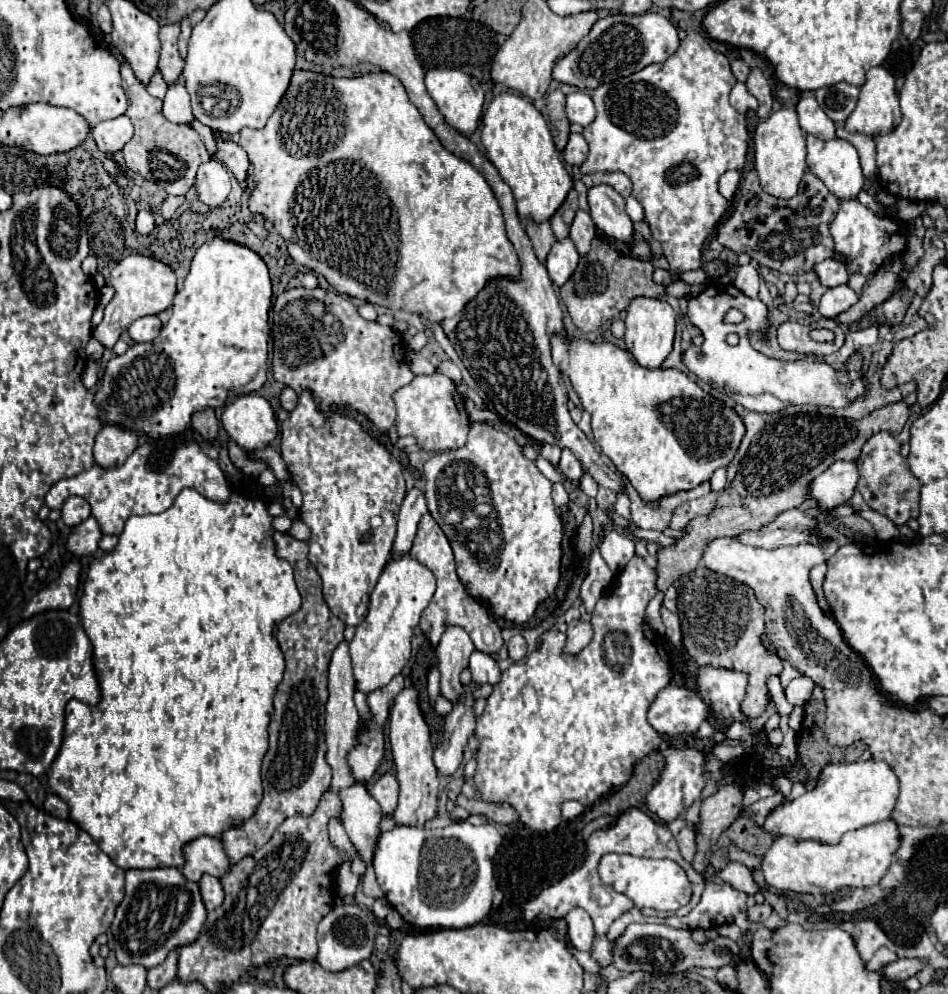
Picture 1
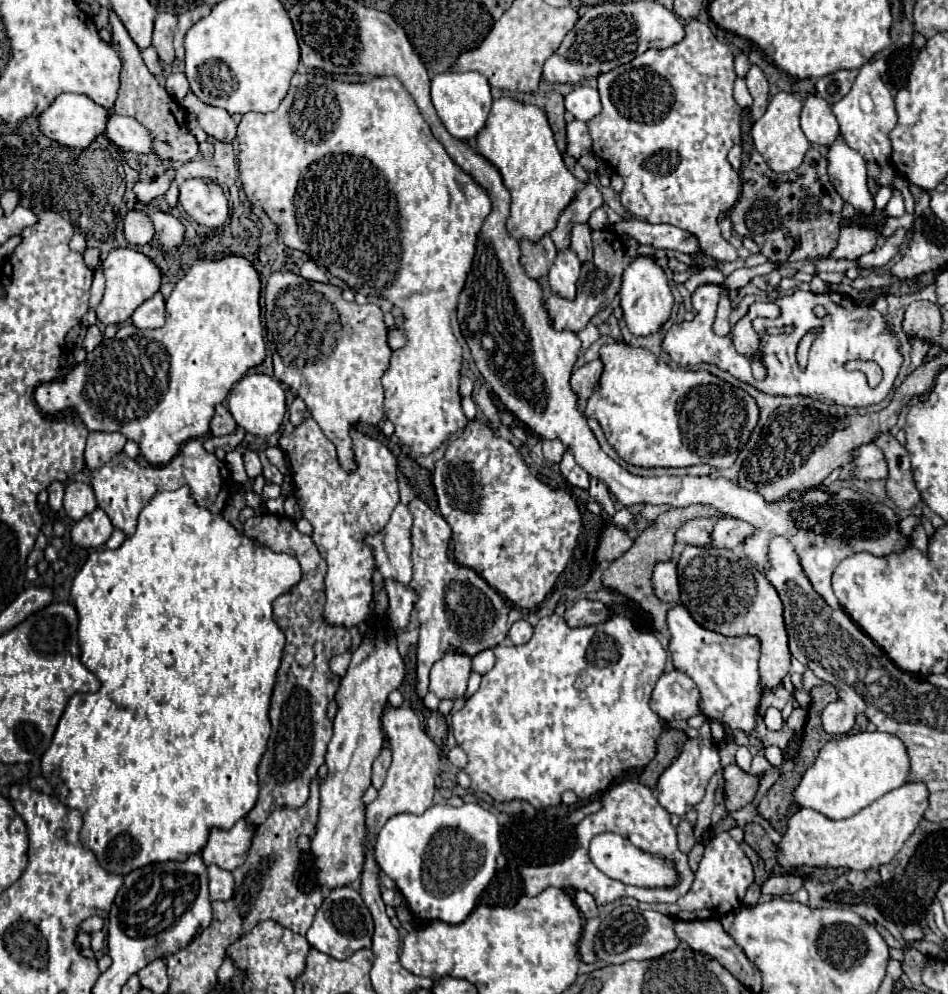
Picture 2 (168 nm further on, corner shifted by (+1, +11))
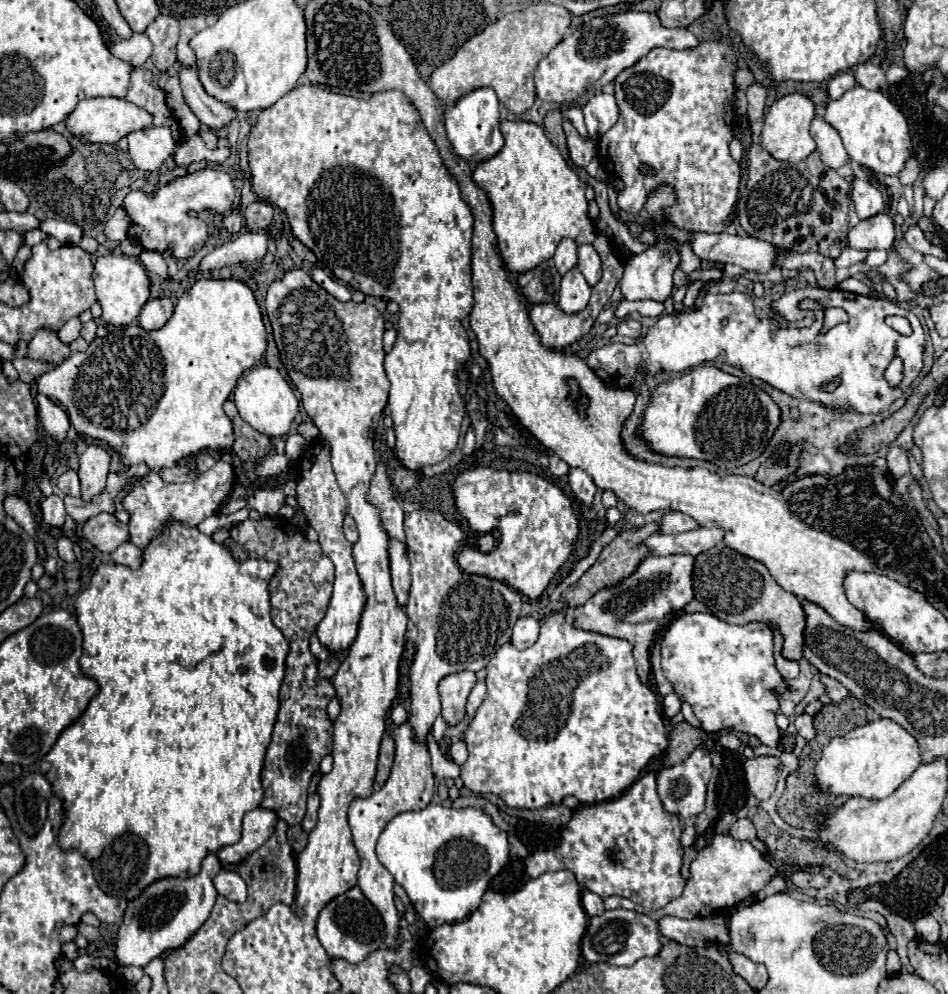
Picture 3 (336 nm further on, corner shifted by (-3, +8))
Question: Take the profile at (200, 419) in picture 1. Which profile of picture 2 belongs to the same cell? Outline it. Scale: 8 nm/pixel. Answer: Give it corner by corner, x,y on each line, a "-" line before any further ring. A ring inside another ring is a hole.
218,404
216,406
216,414
210,422
210,430
214,436
226,436
226,434
234,434
236,430
236,422
230,414
228,408
224,408
224,404

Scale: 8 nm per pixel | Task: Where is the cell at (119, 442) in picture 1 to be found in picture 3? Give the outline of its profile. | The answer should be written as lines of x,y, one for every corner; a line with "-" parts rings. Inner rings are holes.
88,445
80,455
78,477
82,483
82,499
92,499
106,487
106,477
110,473
110,453
102,445

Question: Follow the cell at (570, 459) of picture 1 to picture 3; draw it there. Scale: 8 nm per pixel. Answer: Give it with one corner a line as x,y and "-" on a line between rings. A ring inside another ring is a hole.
572,467
570,473
568,473
568,483
572,487
572,493
586,505
592,505
592,499
594,499
594,493
596,493
596,485
592,481
592,477
578,469
578,467

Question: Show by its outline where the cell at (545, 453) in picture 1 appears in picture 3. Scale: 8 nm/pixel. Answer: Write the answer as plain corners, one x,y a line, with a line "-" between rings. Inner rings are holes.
552,455
550,457
550,471
552,471
552,475
556,475
556,477
562,477
562,475
566,475
568,473
568,463
566,461
562,461
558,455

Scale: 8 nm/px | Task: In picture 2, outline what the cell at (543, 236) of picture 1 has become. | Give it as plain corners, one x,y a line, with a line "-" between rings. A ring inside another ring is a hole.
548,234
536,244
528,240
520,242
520,252
522,252
520,262
524,266
524,272
534,280
540,280
542,276
546,276
556,258
556,248

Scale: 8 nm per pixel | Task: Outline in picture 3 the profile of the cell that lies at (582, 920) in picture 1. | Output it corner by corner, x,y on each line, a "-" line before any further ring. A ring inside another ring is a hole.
584,891
582,893
582,903
584,903
584,911
590,915
590,917
594,917
594,915
602,915
606,909
604,909
604,901
596,895
596,893
592,893
592,891

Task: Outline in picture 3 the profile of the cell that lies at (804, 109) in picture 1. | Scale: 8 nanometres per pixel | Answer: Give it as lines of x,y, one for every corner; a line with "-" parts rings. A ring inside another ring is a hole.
822,115
814,117
814,121
810,125
810,135
814,137
814,141
818,145
818,151
822,155
822,161
828,167
838,169
840,165
844,165
848,161
848,153
842,147
840,133
830,123
826,123

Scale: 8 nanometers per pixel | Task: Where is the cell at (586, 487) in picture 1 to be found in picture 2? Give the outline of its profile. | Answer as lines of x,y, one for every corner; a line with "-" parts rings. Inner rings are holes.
592,478
590,480
590,496
612,516
614,512
616,512
616,508
614,508
614,502
610,500
610,492
608,492
608,488
606,488
606,484
602,482
602,480
596,480
596,478

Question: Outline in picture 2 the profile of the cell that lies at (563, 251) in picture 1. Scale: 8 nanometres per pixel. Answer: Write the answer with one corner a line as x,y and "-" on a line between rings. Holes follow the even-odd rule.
570,248
564,252
558,252
558,256
550,268
550,274
548,274
550,288
556,296
568,298
568,300
576,298
576,282
580,276
580,266
582,264
580,264
578,256

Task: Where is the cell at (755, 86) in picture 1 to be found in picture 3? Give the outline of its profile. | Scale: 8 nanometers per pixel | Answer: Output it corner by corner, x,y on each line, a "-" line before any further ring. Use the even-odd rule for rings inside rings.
752,83
746,89
746,97
748,97
748,119
750,119
750,129
752,135
760,135
762,125
764,125
764,107
766,107
766,87
762,83

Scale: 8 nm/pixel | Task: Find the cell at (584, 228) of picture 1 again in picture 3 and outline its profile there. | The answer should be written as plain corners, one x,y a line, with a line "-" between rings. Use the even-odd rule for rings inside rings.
578,245
578,267
588,285
596,285
600,281
600,257
592,245

